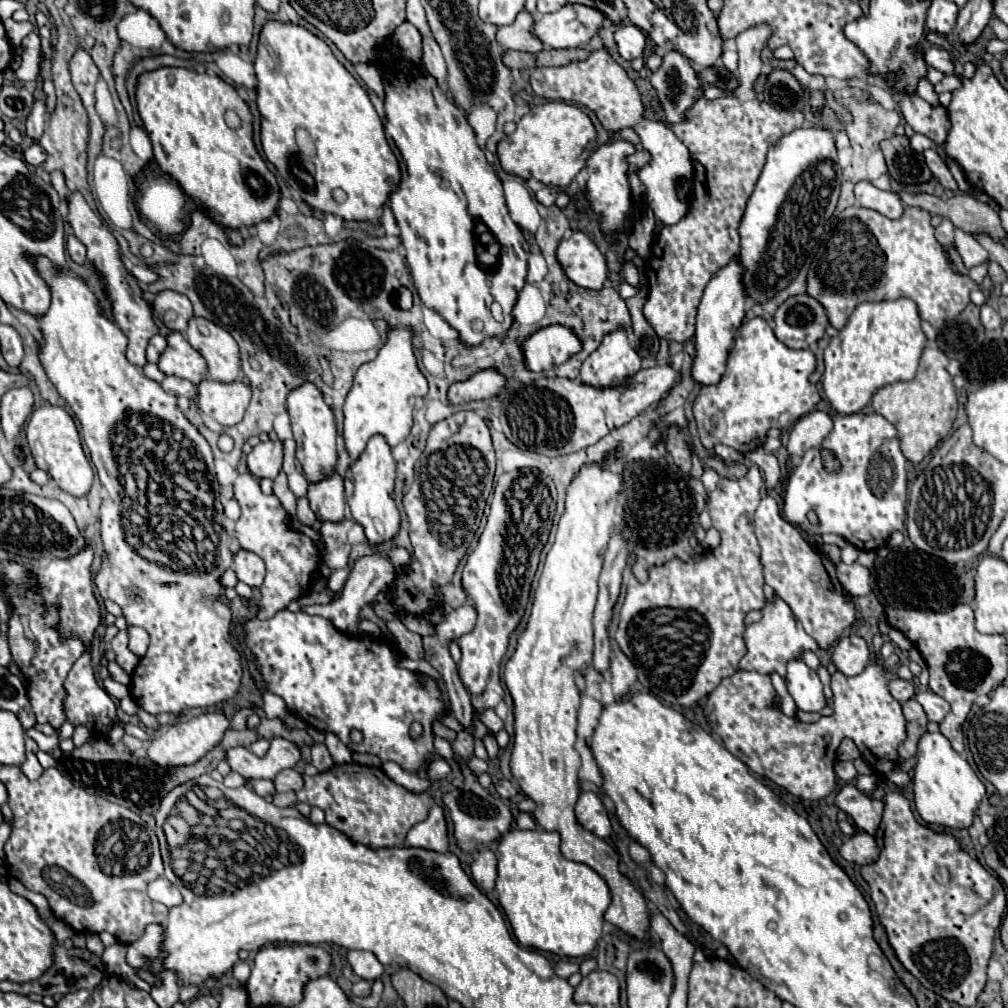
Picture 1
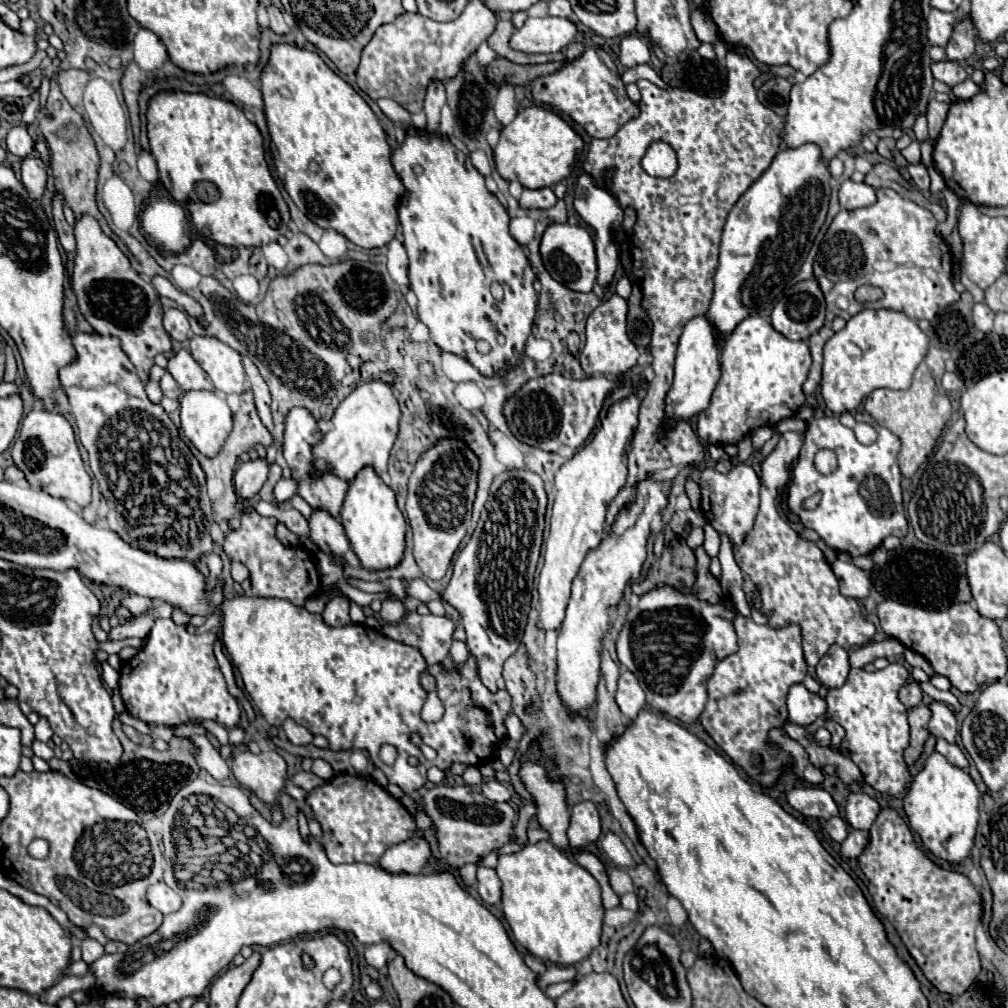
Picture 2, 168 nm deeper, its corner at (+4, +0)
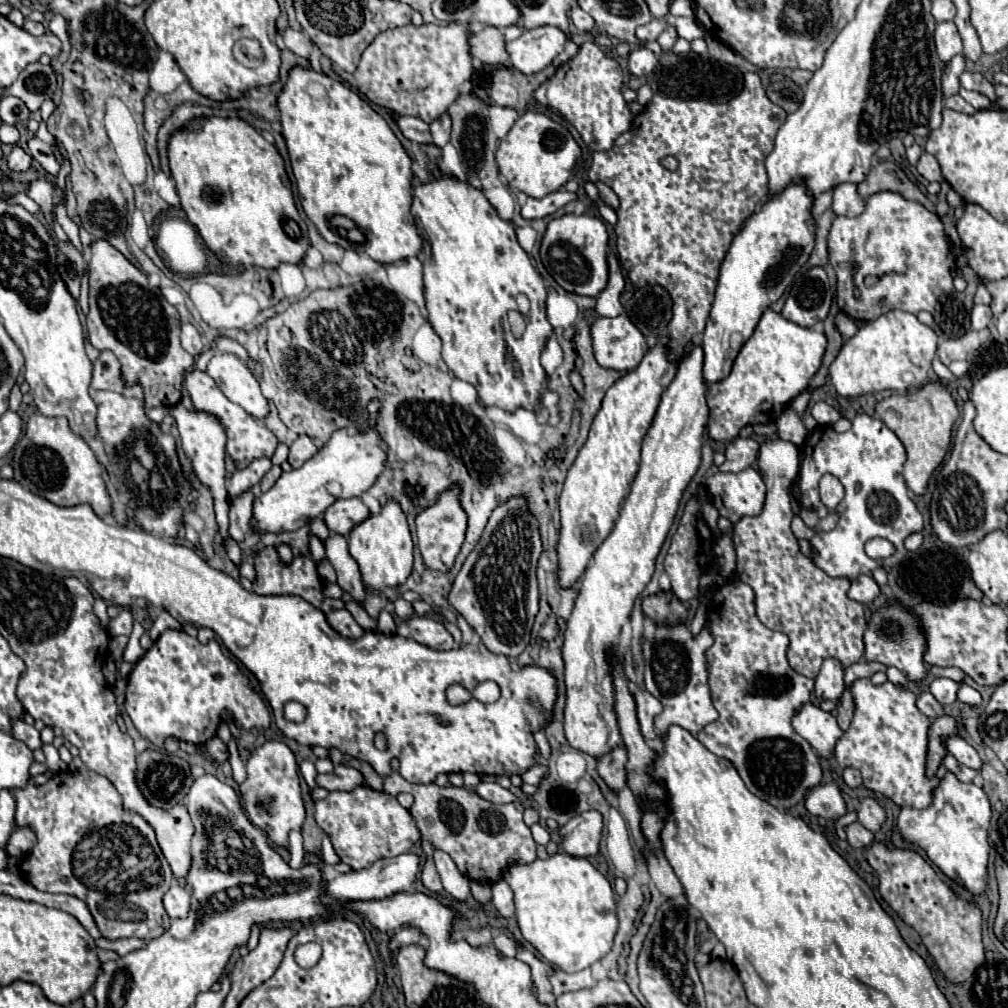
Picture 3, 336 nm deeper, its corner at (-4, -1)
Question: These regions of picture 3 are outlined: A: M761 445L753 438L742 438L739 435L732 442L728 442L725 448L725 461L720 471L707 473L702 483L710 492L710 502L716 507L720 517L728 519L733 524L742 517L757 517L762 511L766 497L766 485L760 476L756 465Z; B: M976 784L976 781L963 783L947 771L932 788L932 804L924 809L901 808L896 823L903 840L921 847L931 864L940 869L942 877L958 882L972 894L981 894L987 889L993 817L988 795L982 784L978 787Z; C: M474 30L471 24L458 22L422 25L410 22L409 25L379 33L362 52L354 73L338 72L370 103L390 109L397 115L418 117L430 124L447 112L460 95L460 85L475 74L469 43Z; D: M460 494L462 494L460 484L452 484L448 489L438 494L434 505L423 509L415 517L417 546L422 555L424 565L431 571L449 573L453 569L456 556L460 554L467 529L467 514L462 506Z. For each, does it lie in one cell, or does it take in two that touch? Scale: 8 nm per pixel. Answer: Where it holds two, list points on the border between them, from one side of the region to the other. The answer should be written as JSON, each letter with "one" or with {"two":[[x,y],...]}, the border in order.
{"A":{"two":[[753,466],[747,466],[735,472],[720,470]]},"B":"one","C":"one","D":"one"}

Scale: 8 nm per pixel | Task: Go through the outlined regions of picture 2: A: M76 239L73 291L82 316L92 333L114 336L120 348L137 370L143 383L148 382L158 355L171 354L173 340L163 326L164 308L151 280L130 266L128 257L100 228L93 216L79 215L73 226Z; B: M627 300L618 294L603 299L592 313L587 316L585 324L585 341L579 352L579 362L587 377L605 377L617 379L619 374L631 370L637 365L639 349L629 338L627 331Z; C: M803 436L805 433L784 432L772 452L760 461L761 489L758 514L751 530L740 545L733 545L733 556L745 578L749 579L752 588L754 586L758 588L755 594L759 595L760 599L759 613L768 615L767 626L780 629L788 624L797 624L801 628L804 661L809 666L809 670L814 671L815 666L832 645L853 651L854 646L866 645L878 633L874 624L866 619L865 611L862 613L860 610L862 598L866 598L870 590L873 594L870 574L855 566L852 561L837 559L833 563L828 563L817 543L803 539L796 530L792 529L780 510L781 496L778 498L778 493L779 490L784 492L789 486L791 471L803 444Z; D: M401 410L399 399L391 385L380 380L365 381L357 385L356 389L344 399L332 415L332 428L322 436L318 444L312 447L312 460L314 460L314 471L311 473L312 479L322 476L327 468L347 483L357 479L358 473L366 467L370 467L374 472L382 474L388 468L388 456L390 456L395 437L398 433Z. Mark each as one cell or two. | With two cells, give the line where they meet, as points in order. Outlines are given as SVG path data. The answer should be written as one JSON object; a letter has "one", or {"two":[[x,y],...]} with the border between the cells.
{"A":"one","B":"one","C":{"two":[[831,563],[830,567],[837,578],[839,590],[844,595],[853,597],[860,603]]},"D":"one"}

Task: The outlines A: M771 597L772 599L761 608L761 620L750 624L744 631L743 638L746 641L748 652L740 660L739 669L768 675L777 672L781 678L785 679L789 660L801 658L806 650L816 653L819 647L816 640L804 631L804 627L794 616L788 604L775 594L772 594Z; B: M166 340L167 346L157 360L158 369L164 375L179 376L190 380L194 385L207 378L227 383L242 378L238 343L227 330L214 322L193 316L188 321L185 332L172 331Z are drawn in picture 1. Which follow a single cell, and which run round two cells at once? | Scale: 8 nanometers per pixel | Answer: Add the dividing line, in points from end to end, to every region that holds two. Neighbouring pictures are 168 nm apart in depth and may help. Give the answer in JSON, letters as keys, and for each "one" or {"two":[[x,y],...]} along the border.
{"A":"one","B":{"two":[[183,332],[187,341],[202,356],[206,364],[206,375],[208,377]]}}

